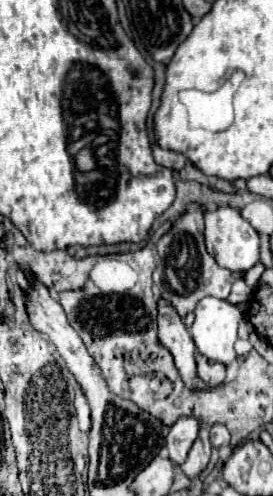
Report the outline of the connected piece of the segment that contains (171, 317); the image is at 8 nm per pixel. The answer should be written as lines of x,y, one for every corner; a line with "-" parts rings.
158,301
158,335
160,335
160,343
168,347
168,351
172,353
184,385
198,391
198,387
194,387
196,345
190,333
186,331
182,319
178,317
178,313
166,301

